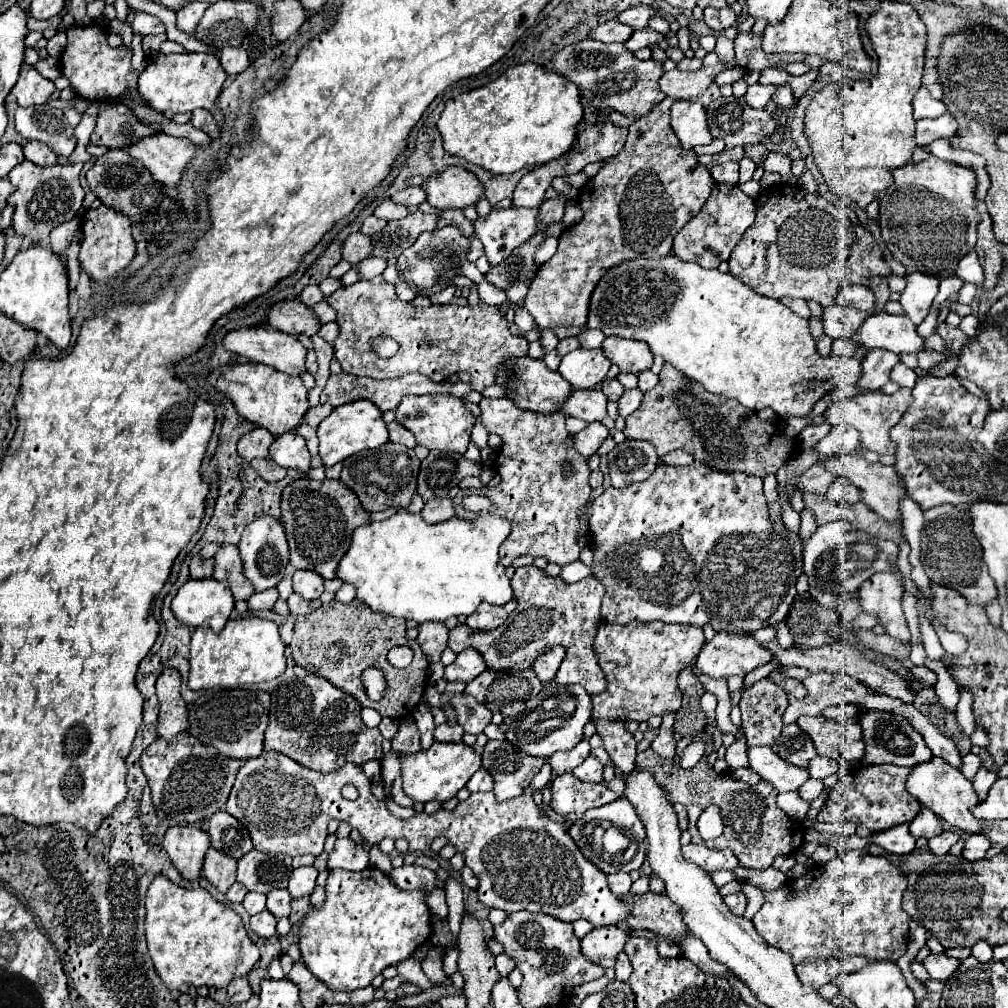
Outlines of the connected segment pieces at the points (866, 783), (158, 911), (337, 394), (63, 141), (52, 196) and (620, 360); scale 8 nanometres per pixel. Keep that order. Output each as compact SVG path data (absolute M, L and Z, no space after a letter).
M859 765L855 769L861 771L847 773L829 789L829 797L821 807L817 821L857 819L855 823L867 827L869 831L883 831L901 823L909 823L921 811L921 803L915 797L911 797L905 789L905 781L911 769L895 767L895 765L871 765L871 767Z
M155 877L153 883L147 889L147 915L145 915L145 933L147 933L147 945L149 955L153 959L155 971L163 979L163 983L171 991L187 993L191 987L227 987L229 981L237 977L245 977L255 963L259 961L259 949L249 939L247 931L241 925L241 917L229 909L227 905L215 901L205 889L183 889L175 883L171 883L167 877Z
M339 373L339 375L331 375L327 385L323 387L321 391L321 403L329 403L333 407L339 407L339 405L345 405L345 403L351 403L351 401L357 401L357 399L369 399L371 403L375 403L379 407L379 411L391 411L391 409L397 409L397 405L401 403L401 399L405 395L427 395L427 393L451 393L451 395L457 395L457 397L463 397L463 393L471 391L471 385L469 383L463 383L463 381L457 381L457 383L449 383L449 381L443 381L443 383L435 383L431 379L427 379L427 375L419 375L419 373L411 373L411 375L403 375L399 379L383 379L383 381L377 381L377 379L369 379L369 377L355 377L355 375L347 375L347 373Z
M19 107L15 111L15 127L25 139L43 141L63 157L69 157L77 147L73 127L67 123L63 111L55 107Z
M23 161L11 169L9 181L15 185L15 193L7 199L15 207L13 229L21 237L31 237L37 245L47 245L53 227L71 221L83 203L83 189L79 175L53 175L49 167L39 167L31 161Z
M605 337L601 345L603 353L607 353L609 361L619 367L623 373L641 373L651 367L653 355L649 347L641 341L631 341L623 337Z

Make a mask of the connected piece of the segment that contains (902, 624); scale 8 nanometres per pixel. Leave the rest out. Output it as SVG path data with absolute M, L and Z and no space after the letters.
M875 573L871 579L859 587L859 599L865 611L877 613L881 625L887 629L887 635L899 639L901 643L911 641L911 633L907 629L907 621L901 609L903 597L903 581L893 573Z

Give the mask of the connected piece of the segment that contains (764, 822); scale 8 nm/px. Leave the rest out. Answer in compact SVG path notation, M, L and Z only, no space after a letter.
M653 749L637 753L637 767L651 769L655 773L657 783L669 793L673 803L683 803L689 811L689 833L693 843L701 843L701 835L697 831L697 819L701 811L709 805L717 805L723 815L725 831L721 837L703 841L707 847L713 849L731 849L739 863L747 869L767 869L771 867L773 859L779 855L793 855L801 843L805 841L805 829L801 823L789 819L775 803L777 791L767 781L759 781L757 785L749 785L745 781L737 781L727 773L717 773L713 765L709 765L707 755L699 759L699 763L691 769L683 769L673 763L673 759L663 759Z

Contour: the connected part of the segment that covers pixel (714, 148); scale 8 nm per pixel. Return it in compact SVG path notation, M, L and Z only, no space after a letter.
M713 139L709 145L695 147L693 151L695 151L697 155L703 155L703 153L719 153L719 151L723 151L723 149L725 149L725 143L723 143L723 139Z

